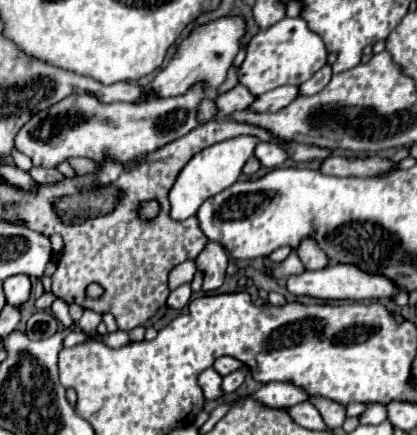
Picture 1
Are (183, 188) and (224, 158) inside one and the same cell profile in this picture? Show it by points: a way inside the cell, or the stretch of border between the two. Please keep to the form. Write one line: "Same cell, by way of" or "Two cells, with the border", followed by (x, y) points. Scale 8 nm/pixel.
Same cell, by way of (206, 177)

